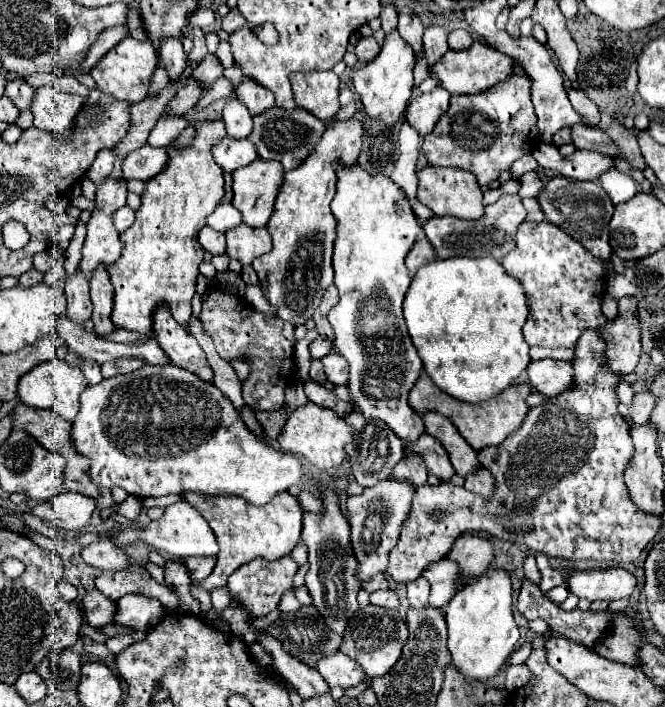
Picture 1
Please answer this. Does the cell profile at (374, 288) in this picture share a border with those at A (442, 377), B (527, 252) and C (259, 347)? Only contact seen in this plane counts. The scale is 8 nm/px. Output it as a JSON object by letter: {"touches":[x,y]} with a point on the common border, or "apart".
{"A":{"touches":[406,326]},"B":"apart","C":"apart"}

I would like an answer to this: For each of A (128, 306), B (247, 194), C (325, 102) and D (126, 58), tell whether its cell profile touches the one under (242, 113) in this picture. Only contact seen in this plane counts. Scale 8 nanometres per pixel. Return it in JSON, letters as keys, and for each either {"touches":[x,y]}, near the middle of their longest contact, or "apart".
{"A":{"touches":[224,125]},"B":"apart","C":"apart","D":"apart"}

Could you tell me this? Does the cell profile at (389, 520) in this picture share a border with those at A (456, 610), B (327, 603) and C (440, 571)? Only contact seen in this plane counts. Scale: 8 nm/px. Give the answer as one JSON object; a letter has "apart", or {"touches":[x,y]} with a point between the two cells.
{"A":"apart","B":{"touches":[352,552]},"C":"apart"}

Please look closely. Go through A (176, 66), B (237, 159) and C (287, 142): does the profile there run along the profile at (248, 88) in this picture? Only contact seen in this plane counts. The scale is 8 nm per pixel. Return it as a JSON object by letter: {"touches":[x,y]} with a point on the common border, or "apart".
{"A":"apart","B":"apart","C":{"touches":[263,111]}}

